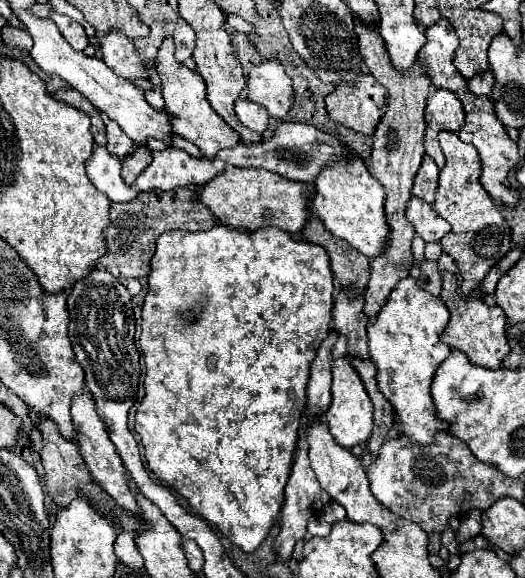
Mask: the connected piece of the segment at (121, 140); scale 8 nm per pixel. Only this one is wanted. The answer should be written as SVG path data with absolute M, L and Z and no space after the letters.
M112 121L106 125L106 133L108 133L108 145L106 145L106 149L122 161L132 151L134 141Z

